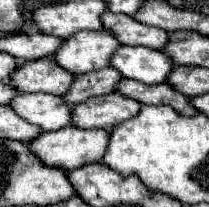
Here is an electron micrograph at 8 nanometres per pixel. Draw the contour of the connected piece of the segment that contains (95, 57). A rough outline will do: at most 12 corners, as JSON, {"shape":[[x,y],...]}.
{"shape":[[79,32],[53,58],[69,72],[111,66],[121,42],[111,32]]}

